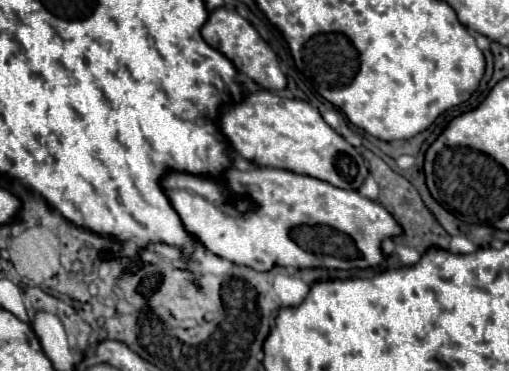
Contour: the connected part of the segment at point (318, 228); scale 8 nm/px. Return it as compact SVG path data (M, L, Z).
M263 167L263 169L255 169L255 171L247 171L247 173L243 173L239 169L229 169L229 171L225 171L225 181L221 181L221 183L215 179L207 179L207 177L169 173L161 181L161 185L163 185L167 197L171 199L175 211L179 213L185 229L191 235L195 235L197 241L203 247L207 247L207 251L211 251L223 259L229 259L231 263L247 265L255 271L271 271L275 265L295 267L295 269L377 267L383 261L383 251L381 251L383 239L397 237L403 233L401 225L393 219L393 215L389 215L389 211L383 205L359 195L357 191L339 189L339 187L319 181L315 177L297 175L297 173L291 173L285 169Z

